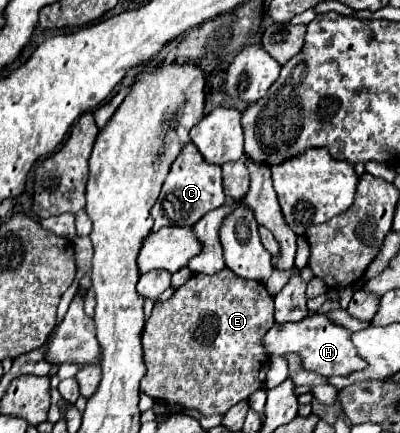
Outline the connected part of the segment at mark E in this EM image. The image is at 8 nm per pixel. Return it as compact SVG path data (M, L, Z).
M229 268L219 274L193 274L165 302L155 302L153 312L143 328L143 352L147 374L141 380L141 390L151 398L195 408L203 416L225 414L233 404L247 400L255 390L265 388L269 356L261 346L261 336L275 324L273 296L261 282L237 278Z

